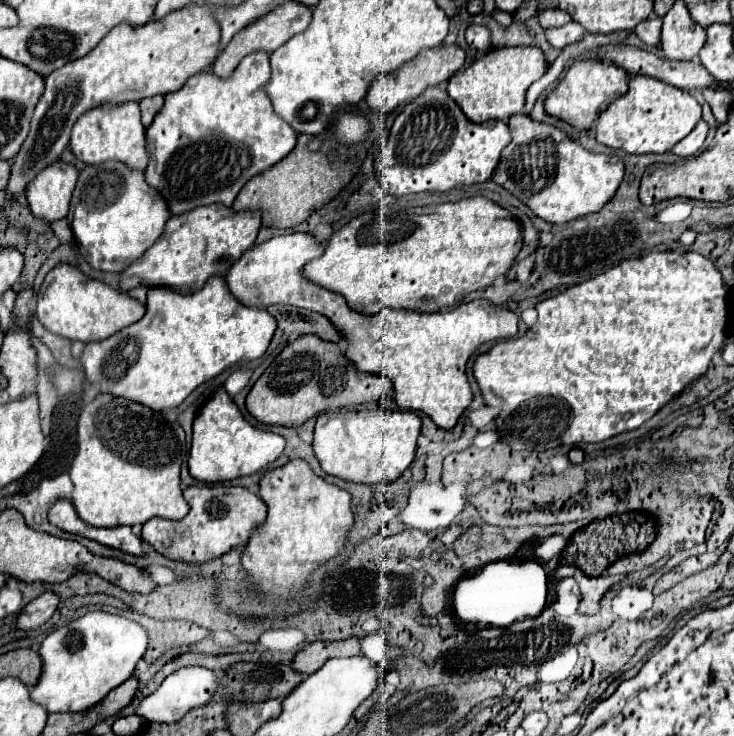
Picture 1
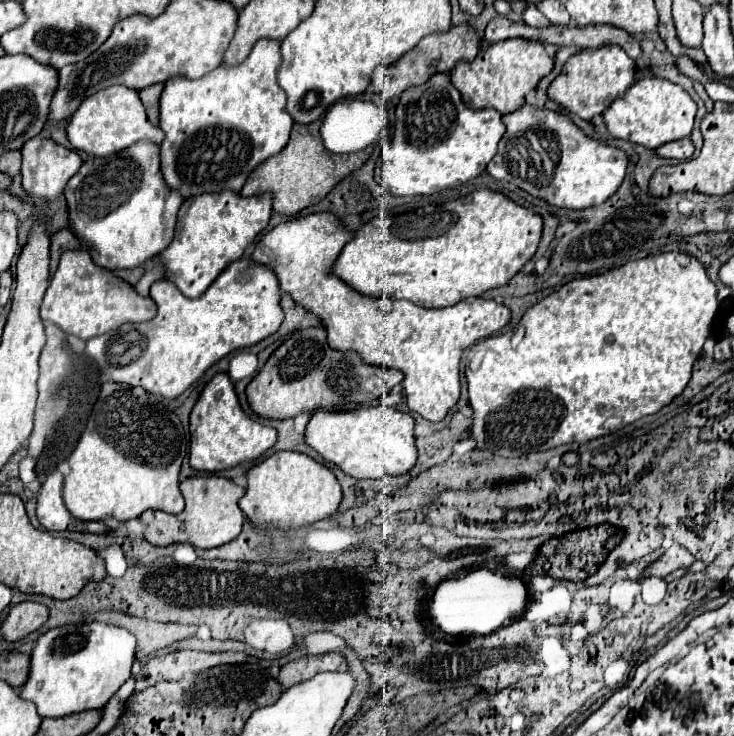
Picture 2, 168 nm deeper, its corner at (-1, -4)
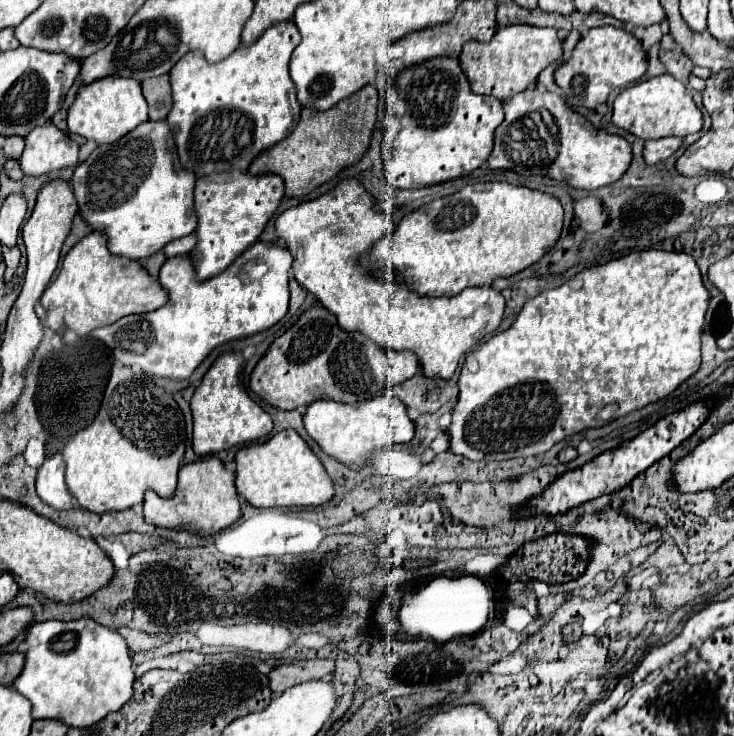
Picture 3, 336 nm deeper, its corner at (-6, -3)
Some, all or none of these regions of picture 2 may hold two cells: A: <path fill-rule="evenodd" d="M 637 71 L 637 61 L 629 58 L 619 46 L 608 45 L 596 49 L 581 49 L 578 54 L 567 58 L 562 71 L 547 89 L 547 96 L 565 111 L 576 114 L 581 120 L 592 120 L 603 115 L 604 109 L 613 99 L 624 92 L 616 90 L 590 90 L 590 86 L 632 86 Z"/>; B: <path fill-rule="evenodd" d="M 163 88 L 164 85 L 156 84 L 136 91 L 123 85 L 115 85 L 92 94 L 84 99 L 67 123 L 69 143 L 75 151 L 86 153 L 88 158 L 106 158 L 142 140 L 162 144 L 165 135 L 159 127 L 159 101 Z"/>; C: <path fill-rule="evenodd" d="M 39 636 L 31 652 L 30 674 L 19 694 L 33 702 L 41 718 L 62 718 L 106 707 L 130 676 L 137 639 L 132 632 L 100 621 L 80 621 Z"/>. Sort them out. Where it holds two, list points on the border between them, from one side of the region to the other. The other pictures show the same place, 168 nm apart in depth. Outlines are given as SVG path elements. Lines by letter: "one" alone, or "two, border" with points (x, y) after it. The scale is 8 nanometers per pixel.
A: one
B: two, border (138, 91), (137, 94), (147, 119), (153, 125), (158, 125)
C: one

